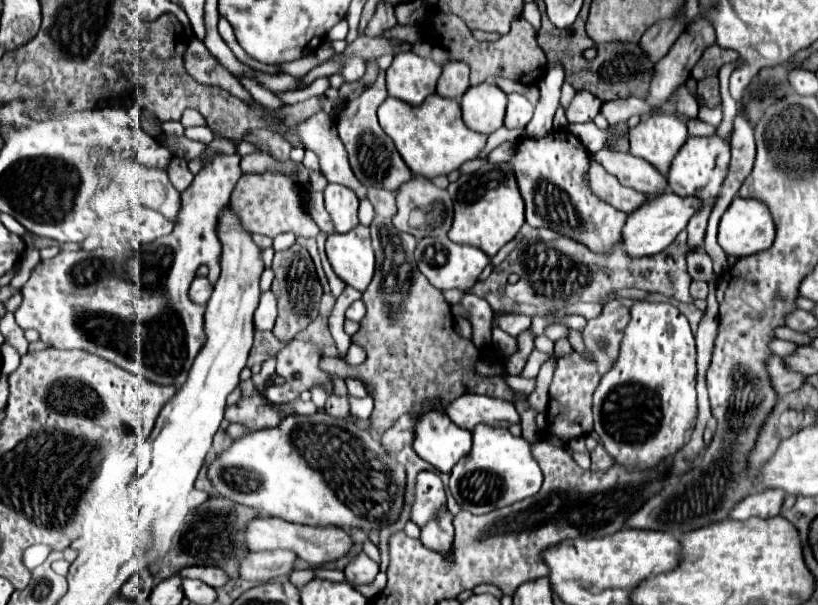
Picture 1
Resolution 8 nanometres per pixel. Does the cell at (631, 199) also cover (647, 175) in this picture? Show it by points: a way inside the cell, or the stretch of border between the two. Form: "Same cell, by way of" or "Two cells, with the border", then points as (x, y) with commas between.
Two cells, with the border (592, 156), (609, 174), (615, 176), (621, 184), (650, 197)

